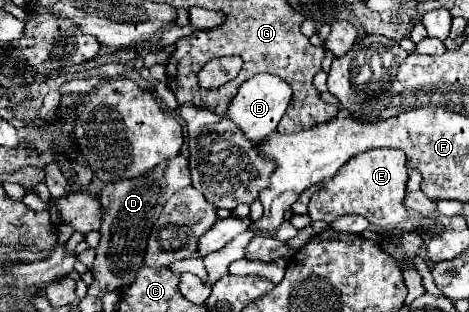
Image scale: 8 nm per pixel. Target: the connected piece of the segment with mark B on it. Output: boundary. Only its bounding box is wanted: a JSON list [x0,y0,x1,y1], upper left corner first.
[226,74,292,142]

